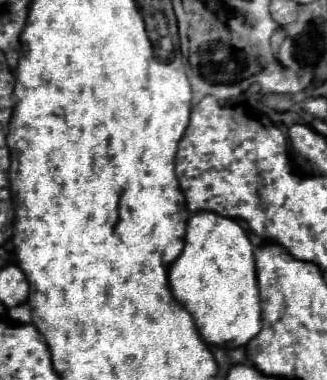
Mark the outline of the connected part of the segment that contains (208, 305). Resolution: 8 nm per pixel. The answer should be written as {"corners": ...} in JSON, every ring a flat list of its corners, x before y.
{"corners":[[209,211,189,213,185,251,169,271,175,299,195,317,201,337,215,347,243,347,261,331,261,297,255,275,255,247,243,227]]}

